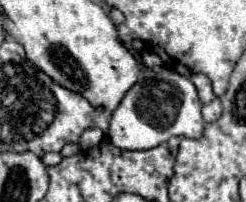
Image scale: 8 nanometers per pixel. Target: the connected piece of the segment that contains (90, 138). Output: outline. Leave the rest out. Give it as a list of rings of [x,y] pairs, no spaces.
[[[93,127],[93,129],[87,129],[87,131],[81,135],[79,145],[81,145],[81,149],[89,149],[89,147],[101,143],[101,139],[103,139],[103,131],[97,129],[97,127]]]

